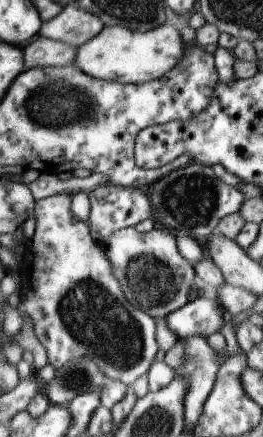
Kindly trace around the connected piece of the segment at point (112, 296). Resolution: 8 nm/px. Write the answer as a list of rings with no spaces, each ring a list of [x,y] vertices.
[[[62,192],[48,198],[43,198],[42,200],[35,200],[33,212],[33,217],[36,220],[35,233],[27,242],[25,256],[20,261],[20,276],[28,276],[29,274],[30,288],[28,289],[28,284],[26,284],[26,282],[22,284],[22,292],[19,293],[19,296],[22,296],[22,298],[17,307],[18,312],[20,312],[21,316],[28,316],[28,318],[30,318],[30,322],[32,322],[32,326],[34,326],[34,332],[36,332],[40,344],[46,349],[47,360],[56,370],[62,368],[68,360],[94,358],[94,362],[98,364],[106,376],[110,376],[110,379],[114,378],[114,380],[120,380],[120,382],[124,382],[125,385],[130,386],[131,384],[134,384],[134,380],[136,382],[140,380],[140,378],[146,377],[150,365],[155,360],[154,358],[156,358],[156,352],[158,352],[159,349],[158,341],[156,340],[156,321],[155,318],[152,318],[149,314],[140,310],[140,308],[134,308],[134,306],[124,298],[122,288],[120,288],[120,282],[116,280],[116,276],[114,276],[114,273],[112,272],[112,264],[110,264],[110,260],[106,258],[103,247],[92,240],[89,226],[81,221],[80,218],[74,216],[70,208],[72,197],[72,194]]]

